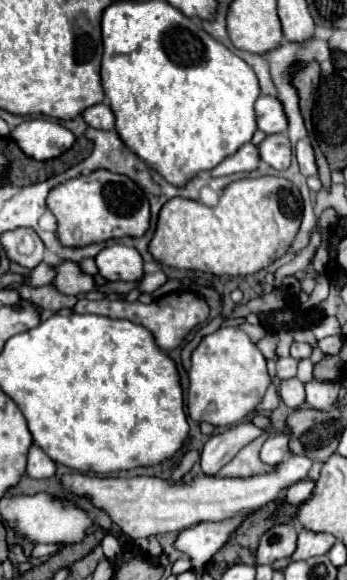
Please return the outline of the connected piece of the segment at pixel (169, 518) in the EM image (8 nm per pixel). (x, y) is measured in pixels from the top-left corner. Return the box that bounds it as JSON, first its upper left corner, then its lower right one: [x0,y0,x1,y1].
[62,454,312,538]

